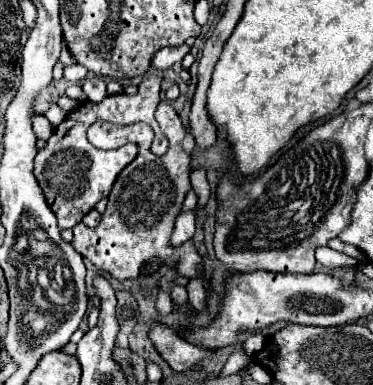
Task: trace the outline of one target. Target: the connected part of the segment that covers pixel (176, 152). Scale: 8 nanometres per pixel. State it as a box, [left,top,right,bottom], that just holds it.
[72,102,202,280]

